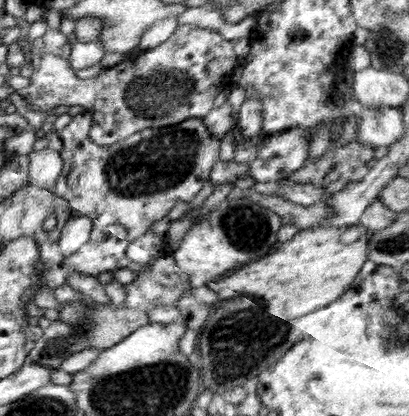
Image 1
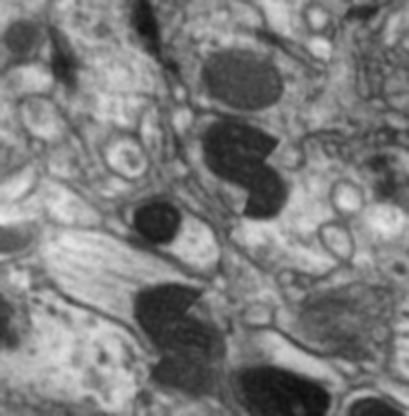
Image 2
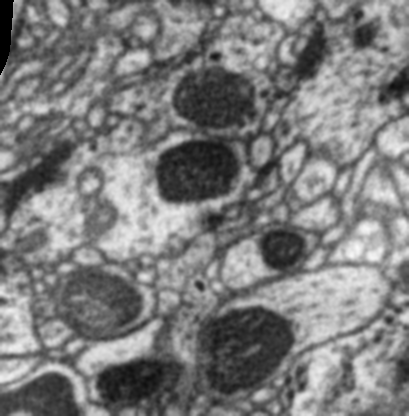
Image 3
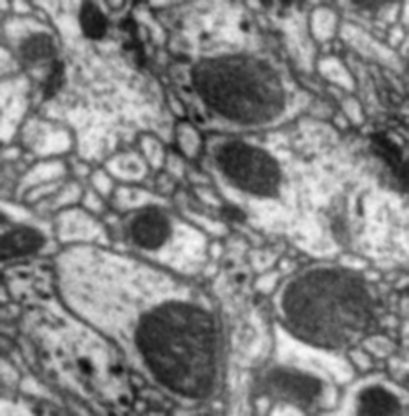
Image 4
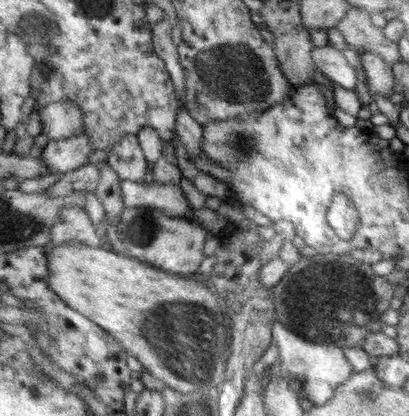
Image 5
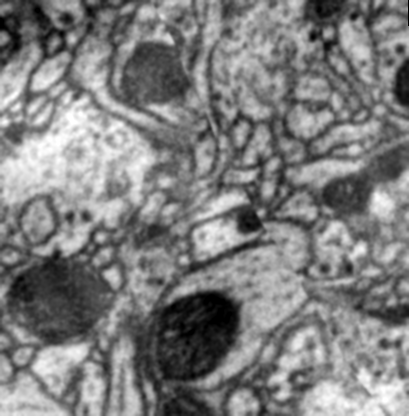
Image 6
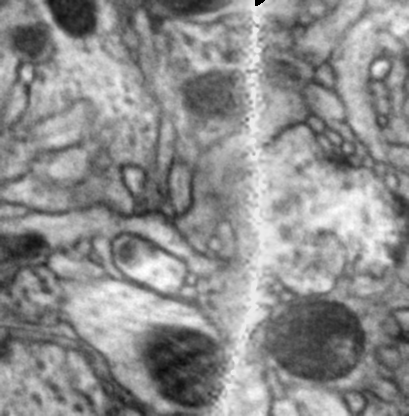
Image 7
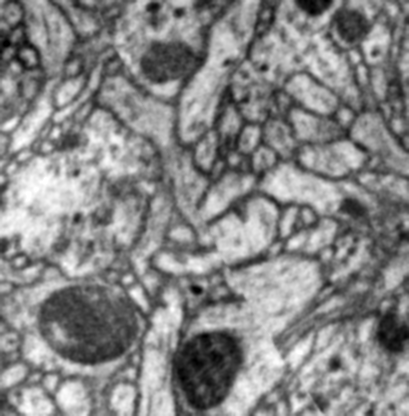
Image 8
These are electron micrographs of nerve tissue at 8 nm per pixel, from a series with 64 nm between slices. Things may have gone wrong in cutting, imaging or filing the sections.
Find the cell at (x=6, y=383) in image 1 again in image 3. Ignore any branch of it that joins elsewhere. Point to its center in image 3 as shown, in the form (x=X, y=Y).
(x=4, y=371)

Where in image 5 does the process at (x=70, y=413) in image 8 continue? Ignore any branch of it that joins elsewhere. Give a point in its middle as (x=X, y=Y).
(x=314, y=370)

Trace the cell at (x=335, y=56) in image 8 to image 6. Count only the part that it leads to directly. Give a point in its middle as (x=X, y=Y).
(x=268, y=33)

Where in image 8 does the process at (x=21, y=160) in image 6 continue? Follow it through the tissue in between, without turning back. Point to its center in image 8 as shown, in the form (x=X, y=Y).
(x=74, y=192)

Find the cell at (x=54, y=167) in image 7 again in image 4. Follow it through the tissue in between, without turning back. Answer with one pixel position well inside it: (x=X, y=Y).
(x=46, y=170)

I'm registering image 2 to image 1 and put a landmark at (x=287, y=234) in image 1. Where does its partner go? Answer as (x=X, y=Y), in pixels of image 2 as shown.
(x=117, y=228)

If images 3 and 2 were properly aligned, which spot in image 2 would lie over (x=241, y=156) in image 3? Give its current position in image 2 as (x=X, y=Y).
(x=205, y=132)

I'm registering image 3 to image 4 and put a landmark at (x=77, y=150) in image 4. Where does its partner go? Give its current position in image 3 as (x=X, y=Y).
(x=363, y=148)

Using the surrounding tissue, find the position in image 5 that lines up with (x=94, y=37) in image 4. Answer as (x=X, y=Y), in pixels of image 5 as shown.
(x=96, y=18)

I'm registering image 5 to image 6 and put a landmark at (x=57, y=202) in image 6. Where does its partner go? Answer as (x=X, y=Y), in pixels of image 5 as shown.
(x=326, y=197)

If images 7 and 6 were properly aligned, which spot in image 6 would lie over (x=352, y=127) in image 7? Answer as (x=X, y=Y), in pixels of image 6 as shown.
(x=17, y=95)

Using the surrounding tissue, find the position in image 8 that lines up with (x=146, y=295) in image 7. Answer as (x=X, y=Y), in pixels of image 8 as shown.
(x=244, y=270)

